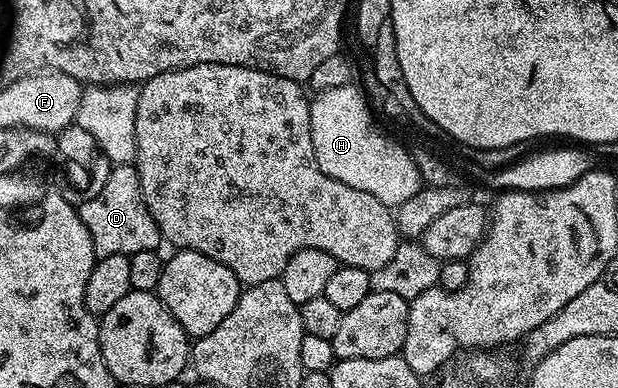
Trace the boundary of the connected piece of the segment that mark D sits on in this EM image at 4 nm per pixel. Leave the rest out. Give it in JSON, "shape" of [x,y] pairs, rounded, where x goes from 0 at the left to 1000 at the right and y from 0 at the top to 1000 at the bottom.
{"shape":[[[220,423],[183,425],[176,438],[173,472],[167,472],[167,492],[160,492],[160,503],[152,508],[136,510],[129,526],[128,546],[134,564],[134,585],[141,585],[147,606],[152,665],[262,639],[261,598],[251,564],[241,552],[228,500]]]}

